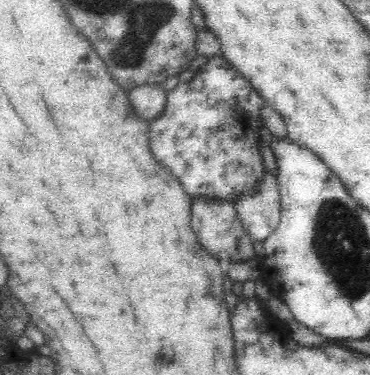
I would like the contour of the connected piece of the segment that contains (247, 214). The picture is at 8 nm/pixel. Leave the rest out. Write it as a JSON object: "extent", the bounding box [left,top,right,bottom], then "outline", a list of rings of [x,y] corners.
{"extent":[233,169,281,242],"outline":[[[266,169],[260,188],[240,195],[233,204],[246,233],[254,242],[264,241],[277,228],[281,216],[276,176]]]}

